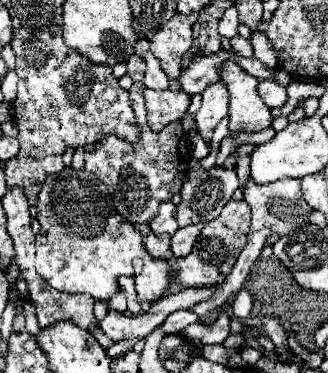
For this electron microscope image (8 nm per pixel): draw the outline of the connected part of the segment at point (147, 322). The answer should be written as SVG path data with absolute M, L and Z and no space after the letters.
M220 284L208 288L184 288L176 294L166 294L158 302L154 302L146 314L136 314L132 318L128 314L116 312L114 308L108 308L108 316L100 322L100 328L112 342L146 338L156 326L164 322L168 314L182 308L190 308L204 298L210 298L210 292L218 290L218 286Z

